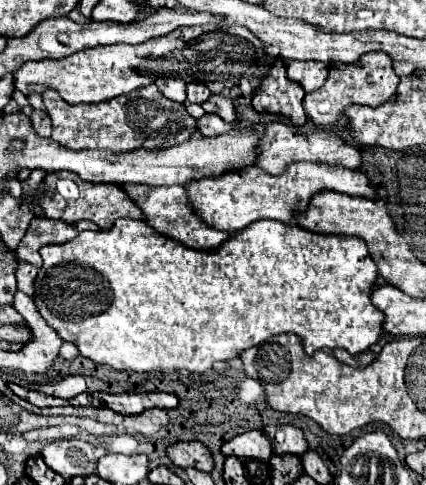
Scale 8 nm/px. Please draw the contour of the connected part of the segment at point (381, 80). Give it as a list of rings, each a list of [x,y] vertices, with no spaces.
[[[370,52],[366,56],[362,56],[362,60],[354,62],[354,64],[334,64],[330,66],[330,74],[324,82],[322,88],[310,92],[304,96],[304,110],[306,116],[320,128],[332,130],[332,132],[340,132],[340,134],[348,134],[348,126],[346,120],[342,118],[344,108],[352,106],[352,104],[366,104],[366,106],[380,106],[384,104],[398,86],[398,76],[392,68],[392,60],[386,52]]]

